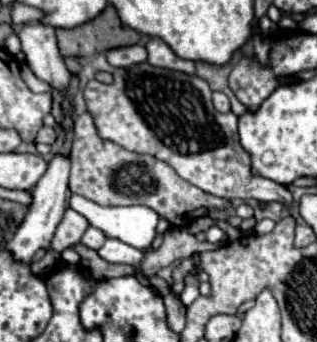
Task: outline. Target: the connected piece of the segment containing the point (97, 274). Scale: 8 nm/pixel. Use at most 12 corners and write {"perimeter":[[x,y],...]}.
{"perimeter":[[82,244],[72,246],[82,258],[90,260],[94,280],[130,276],[126,264],[110,264]]}

